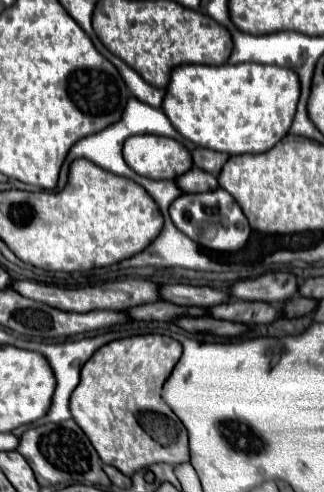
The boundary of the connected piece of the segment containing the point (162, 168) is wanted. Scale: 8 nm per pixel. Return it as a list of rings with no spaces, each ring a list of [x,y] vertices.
[[[134,135],[124,143],[124,161],[132,171],[148,179],[176,179],[192,167],[190,151],[158,135]]]

